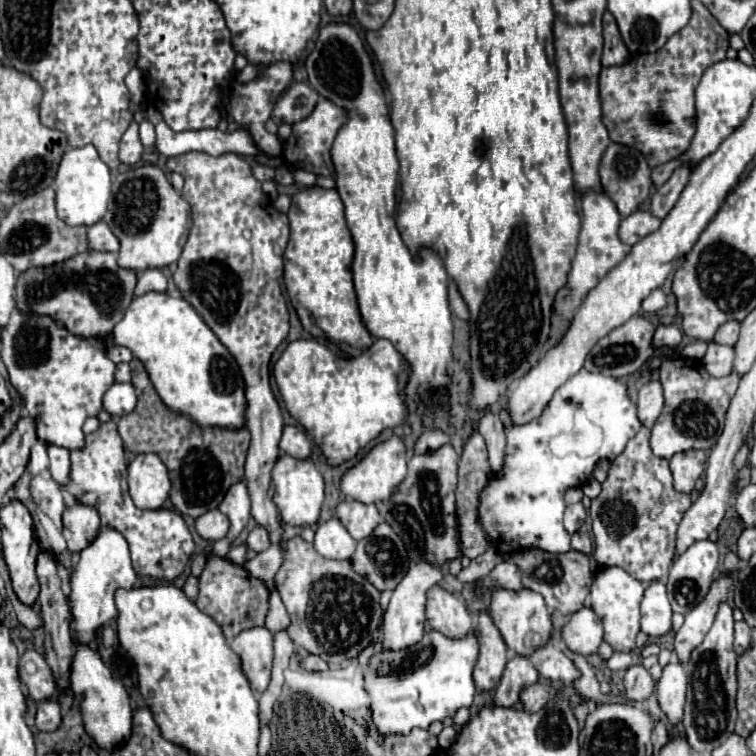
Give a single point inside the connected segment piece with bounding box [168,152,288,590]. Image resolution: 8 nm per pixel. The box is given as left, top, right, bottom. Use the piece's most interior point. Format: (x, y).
(230, 269)

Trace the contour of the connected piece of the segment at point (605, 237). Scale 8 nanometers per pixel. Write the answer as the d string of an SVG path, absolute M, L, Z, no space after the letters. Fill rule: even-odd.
M586 192L580 198L582 206L582 228L580 228L580 238L578 238L578 250L572 262L572 270L568 274L568 282L562 290L558 290L554 298L554 314L552 314L552 328L550 328L550 340L552 346L560 342L560 338L566 334L570 320L586 294L614 268L618 266L626 254L630 252L630 246L622 244L618 238L618 226L620 226L620 214L614 206L614 202L606 194L596 194L596 192ZM558 336L558 340L556 340Z

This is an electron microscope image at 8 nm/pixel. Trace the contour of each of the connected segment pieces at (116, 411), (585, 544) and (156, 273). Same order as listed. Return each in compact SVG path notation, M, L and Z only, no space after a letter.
M112 384L104 394L104 410L110 416L126 416L136 406L136 392L132 384Z
M574 532L572 534L572 548L578 550L578 552L584 552L584 554L590 554L592 552L590 536L584 534L584 532Z
M150 268L138 274L138 284L136 284L136 296L146 294L146 292L164 292L166 290L166 276L158 268Z

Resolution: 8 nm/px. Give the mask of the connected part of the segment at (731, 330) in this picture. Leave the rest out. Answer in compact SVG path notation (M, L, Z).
M730 320L730 322L724 322L718 328L718 332L714 336L714 342L718 342L718 344L730 344L732 346L738 340L738 334L740 334L740 322L738 320Z

